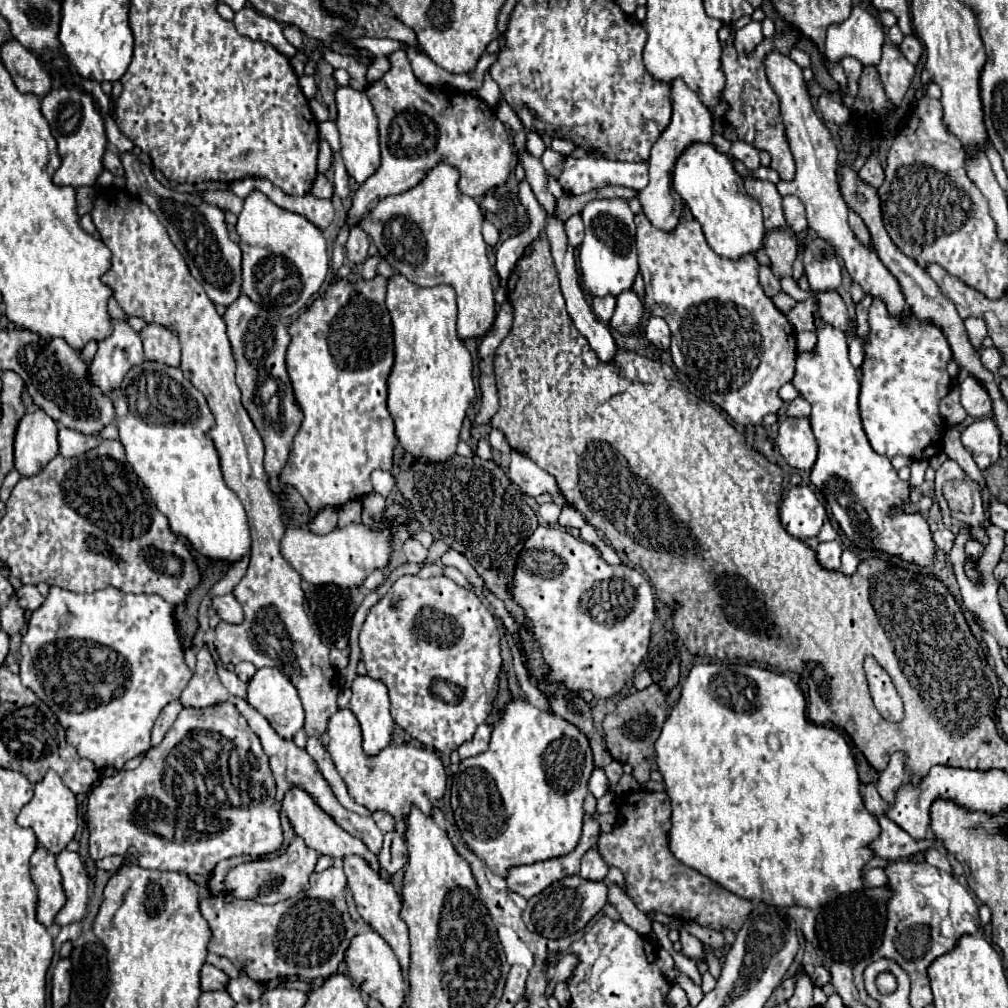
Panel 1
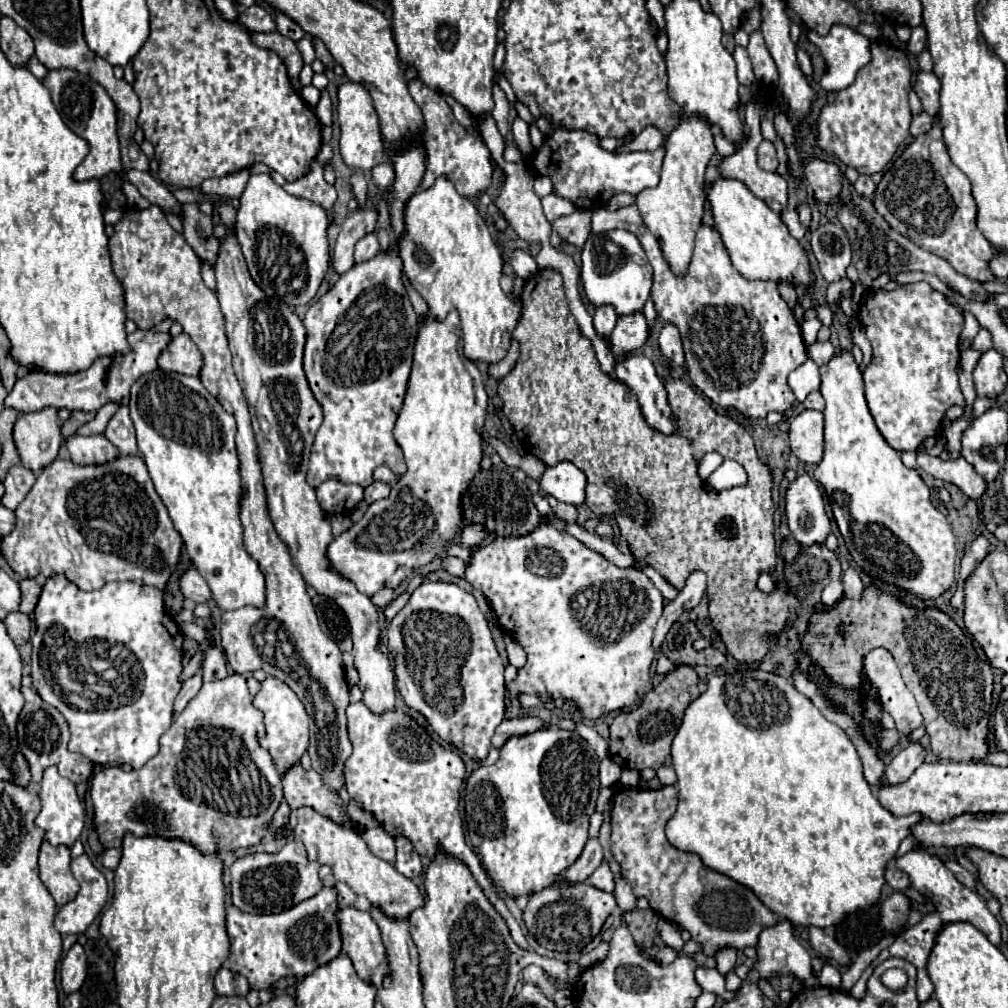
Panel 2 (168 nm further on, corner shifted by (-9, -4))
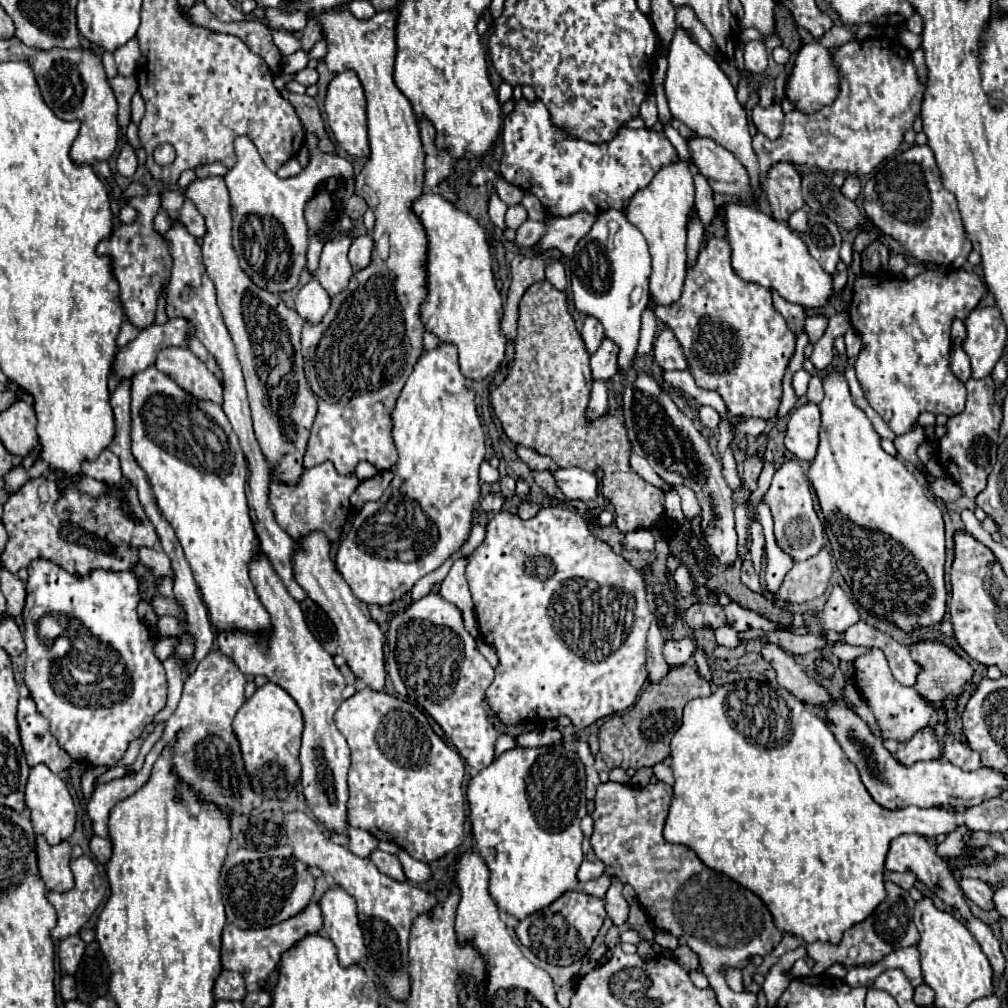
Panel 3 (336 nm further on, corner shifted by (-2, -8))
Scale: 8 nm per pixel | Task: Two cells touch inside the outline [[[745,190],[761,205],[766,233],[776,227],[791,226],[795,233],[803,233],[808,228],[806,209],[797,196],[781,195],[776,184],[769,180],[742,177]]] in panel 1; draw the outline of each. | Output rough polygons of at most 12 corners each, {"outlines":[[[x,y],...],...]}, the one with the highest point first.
{"outlines":[[[742,179],[747,194],[761,205],[766,233],[786,227],[776,184]],[[782,195],[786,225],[795,233],[808,228],[806,209],[797,196]]]}

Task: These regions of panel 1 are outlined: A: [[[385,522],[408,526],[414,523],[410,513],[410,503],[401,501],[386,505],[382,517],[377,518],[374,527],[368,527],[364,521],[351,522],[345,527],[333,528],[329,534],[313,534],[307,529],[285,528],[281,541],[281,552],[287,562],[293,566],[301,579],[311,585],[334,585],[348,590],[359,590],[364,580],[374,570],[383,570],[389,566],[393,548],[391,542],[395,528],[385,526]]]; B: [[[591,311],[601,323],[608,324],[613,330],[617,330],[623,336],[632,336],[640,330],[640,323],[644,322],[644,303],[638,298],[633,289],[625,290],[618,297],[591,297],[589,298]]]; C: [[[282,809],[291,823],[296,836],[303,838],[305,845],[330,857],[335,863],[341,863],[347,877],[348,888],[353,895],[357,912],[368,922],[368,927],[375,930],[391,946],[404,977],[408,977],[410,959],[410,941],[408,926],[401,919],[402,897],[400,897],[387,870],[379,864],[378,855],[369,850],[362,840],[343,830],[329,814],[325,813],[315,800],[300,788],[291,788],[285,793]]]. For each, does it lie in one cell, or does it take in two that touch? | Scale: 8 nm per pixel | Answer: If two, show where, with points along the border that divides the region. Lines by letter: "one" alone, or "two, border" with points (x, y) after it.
A: one
B: two, border (616, 297), (614, 309), (608, 323)
C: two, border (340, 862), (351, 854), (359, 855), (374, 871), (390, 883)

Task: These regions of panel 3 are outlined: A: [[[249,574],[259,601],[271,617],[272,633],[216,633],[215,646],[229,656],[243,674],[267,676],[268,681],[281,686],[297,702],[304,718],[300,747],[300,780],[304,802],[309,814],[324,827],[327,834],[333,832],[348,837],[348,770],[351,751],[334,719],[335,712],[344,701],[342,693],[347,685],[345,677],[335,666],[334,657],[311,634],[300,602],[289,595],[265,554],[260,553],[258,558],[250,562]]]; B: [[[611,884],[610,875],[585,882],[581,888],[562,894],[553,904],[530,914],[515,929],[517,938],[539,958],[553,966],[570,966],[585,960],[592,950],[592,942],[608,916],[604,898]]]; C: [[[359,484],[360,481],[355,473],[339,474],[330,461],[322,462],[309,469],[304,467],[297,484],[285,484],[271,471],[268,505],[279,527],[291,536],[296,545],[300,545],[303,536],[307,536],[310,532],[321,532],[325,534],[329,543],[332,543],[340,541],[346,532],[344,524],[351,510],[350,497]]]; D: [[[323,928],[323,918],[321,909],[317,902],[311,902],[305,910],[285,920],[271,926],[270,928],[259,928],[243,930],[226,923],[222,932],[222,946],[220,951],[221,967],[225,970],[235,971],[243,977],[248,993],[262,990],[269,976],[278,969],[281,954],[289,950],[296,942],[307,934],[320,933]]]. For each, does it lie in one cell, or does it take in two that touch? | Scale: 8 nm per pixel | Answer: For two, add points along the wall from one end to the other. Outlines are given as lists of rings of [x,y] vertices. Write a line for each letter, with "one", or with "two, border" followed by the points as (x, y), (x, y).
A: one
B: two, border (580, 890), (592, 895), (603, 899)
C: one
D: one

